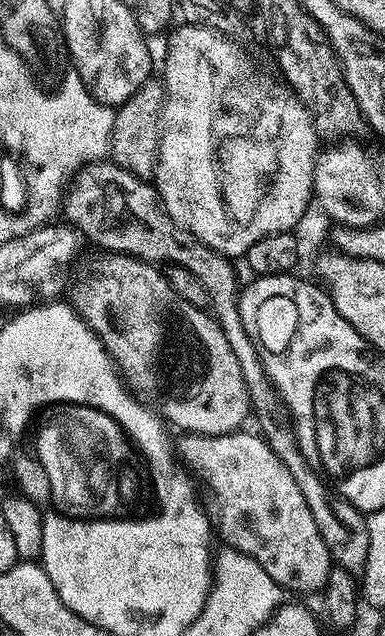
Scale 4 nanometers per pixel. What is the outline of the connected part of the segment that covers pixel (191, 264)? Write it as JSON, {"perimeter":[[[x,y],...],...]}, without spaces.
{"perimeter":[[[102,160],[98,163],[94,163],[92,166],[86,166],[85,169],[77,175],[75,179],[75,185],[77,186],[74,188],[74,190],[72,187],[72,189],[68,191],[67,197],[64,199],[63,214],[66,214],[66,216],[69,217],[66,218],[68,225],[72,226],[75,230],[81,231],[82,235],[84,235],[88,241],[90,238],[91,241],[98,242],[98,244],[101,245],[103,249],[109,250],[105,252],[116,252],[121,256],[140,258],[142,262],[152,262],[154,264],[162,264],[161,262],[165,262],[164,264],[168,264],[169,266],[182,266],[183,268],[187,268],[187,272],[192,272],[192,274],[198,278],[199,284],[203,284],[203,288],[207,288],[207,292],[209,293],[211,313],[213,317],[216,318],[217,323],[219,324],[219,328],[223,332],[223,336],[227,336],[227,344],[231,344],[231,352],[235,352],[235,361],[239,363],[239,368],[243,372],[243,384],[247,384],[247,396],[249,397],[251,403],[251,414],[254,419],[257,417],[258,427],[256,426],[256,429],[259,431],[261,437],[265,439],[267,445],[271,448],[271,452],[275,452],[275,456],[279,456],[279,460],[283,460],[283,464],[287,468],[287,472],[291,472],[291,476],[295,476],[295,484],[299,484],[299,492],[303,492],[303,500],[307,500],[307,508],[311,508],[311,516],[315,516],[315,524],[319,528],[319,536],[323,536],[323,544],[327,544],[327,552],[329,553],[330,559],[332,559],[332,561],[336,563],[340,569],[350,572],[360,571],[361,567],[364,566],[365,560],[367,558],[367,544],[369,543],[369,523],[367,521],[366,515],[362,513],[362,511],[354,508],[352,502],[348,502],[345,498],[341,497],[341,495],[333,489],[332,485],[330,485],[330,483],[326,481],[326,479],[322,477],[320,473],[318,473],[315,467],[312,466],[303,456],[303,452],[297,443],[297,432],[295,429],[293,416],[289,413],[289,404],[285,401],[284,398],[282,398],[281,393],[277,391],[277,385],[274,384],[272,380],[267,376],[267,372],[263,368],[261,357],[257,351],[257,345],[253,343],[251,336],[247,336],[247,328],[243,328],[243,320],[239,316],[239,282],[237,286],[237,274],[235,271],[233,271],[234,263],[230,261],[226,255],[215,252],[211,248],[207,248],[207,244],[203,244],[198,240],[198,238],[194,236],[194,234],[192,234],[191,231],[184,230],[184,228],[180,226],[180,224],[178,224],[177,221],[170,214],[168,214],[168,212],[165,211],[164,206],[161,205],[161,195],[158,194],[156,185],[154,185],[152,181],[146,180],[144,178],[136,178],[135,175],[131,173],[131,171],[124,170],[122,166],[118,166],[112,161]]]}

